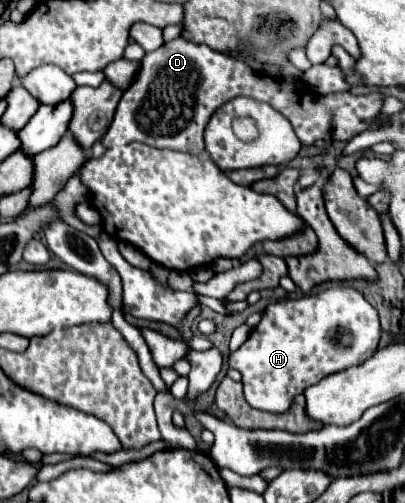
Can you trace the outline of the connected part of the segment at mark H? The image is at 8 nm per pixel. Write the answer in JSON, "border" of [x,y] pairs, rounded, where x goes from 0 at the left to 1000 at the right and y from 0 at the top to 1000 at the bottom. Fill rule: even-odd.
{"border":[[[820,569],[785,584],[765,584],[736,596],[701,596],[662,604],[647,620],[642,644],[622,656],[617,672],[578,700],[563,704],[568,732],[598,744],[602,791],[607,799],[652,819],[696,823],[721,807],[726,787],[746,783],[760,767],[785,763],[800,748],[835,736],[894,724],[933,692],[938,676],[938,636],[923,608],[874,573]]]}

